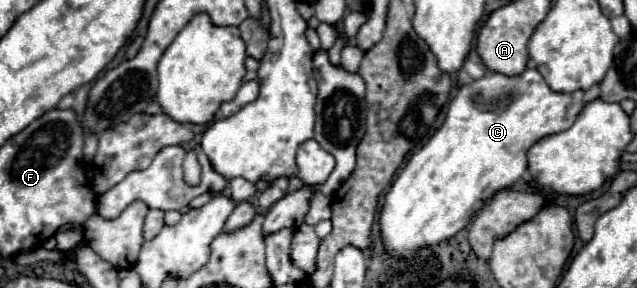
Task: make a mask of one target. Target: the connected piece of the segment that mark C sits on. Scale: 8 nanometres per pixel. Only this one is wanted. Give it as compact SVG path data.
M534 78L526 94L510 98L504 110L480 110L470 88L450 102L444 124L408 160L380 214L380 232L386 250L406 258L414 250L438 244L460 232L468 220L498 190L510 188L528 168L528 148L548 134L568 130L584 108L584 92L554 92L544 78Z

